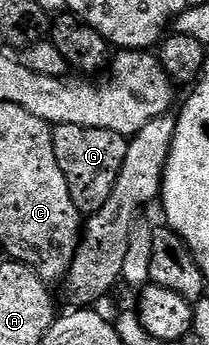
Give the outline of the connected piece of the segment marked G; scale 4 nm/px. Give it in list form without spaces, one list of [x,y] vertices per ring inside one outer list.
[[[63,123],[57,124],[53,132],[56,161],[60,161],[60,169],[64,173],[64,181],[68,181],[68,193],[76,209],[86,217],[95,215],[108,201],[108,197],[112,197],[116,177],[126,160],[127,136]]]

